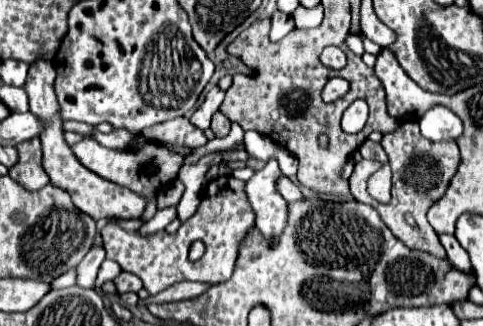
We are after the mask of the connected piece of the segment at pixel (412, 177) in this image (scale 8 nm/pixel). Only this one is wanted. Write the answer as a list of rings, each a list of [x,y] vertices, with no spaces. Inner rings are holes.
[[[402,122],[402,126],[398,130],[384,134],[380,144],[382,144],[384,152],[388,154],[388,164],[392,168],[392,198],[390,198],[390,202],[380,204],[366,190],[368,178],[380,168],[380,162],[374,162],[374,160],[360,160],[354,166],[354,172],[350,176],[350,194],[358,202],[364,202],[364,204],[376,208],[380,218],[384,220],[384,224],[408,248],[430,252],[436,258],[446,258],[446,252],[438,240],[438,234],[426,222],[426,212],[446,192],[446,188],[458,168],[460,152],[458,152],[456,142],[430,142],[428,138],[422,138],[418,122]],[[404,214],[412,214],[416,220],[416,226],[408,226],[404,222]]]

